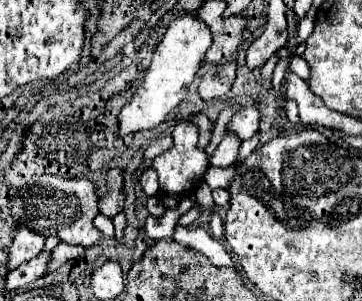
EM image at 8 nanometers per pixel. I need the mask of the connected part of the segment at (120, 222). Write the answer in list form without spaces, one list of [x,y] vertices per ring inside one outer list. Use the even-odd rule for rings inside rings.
[[[124,212],[116,214],[116,216],[112,218],[112,222],[114,228],[116,228],[116,240],[118,240],[118,242],[122,242],[122,238],[124,238],[124,232],[126,232],[126,226],[128,226],[128,220],[126,220],[126,214],[124,214]]]

